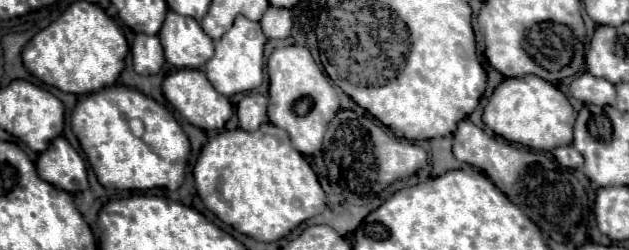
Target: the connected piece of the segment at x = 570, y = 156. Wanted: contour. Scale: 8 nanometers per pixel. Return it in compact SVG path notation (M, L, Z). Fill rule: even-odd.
M573 145L557 147L553 151L553 155L559 161L559 165L563 165L563 167L571 167L571 169L581 169L583 167L583 155L579 155L579 151L575 151Z

